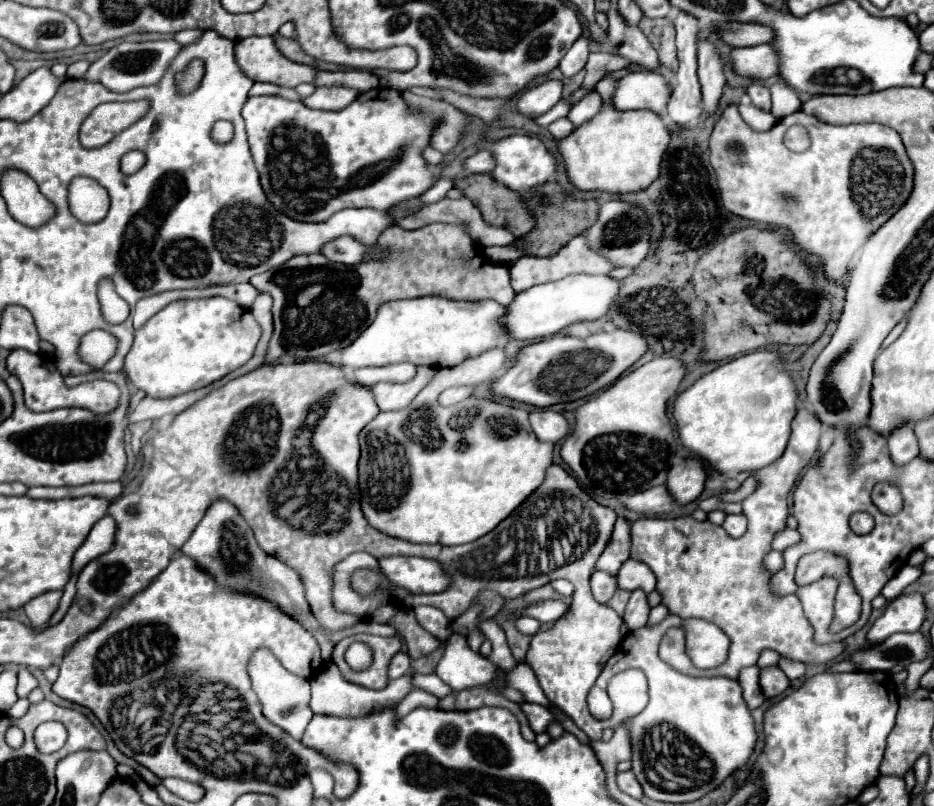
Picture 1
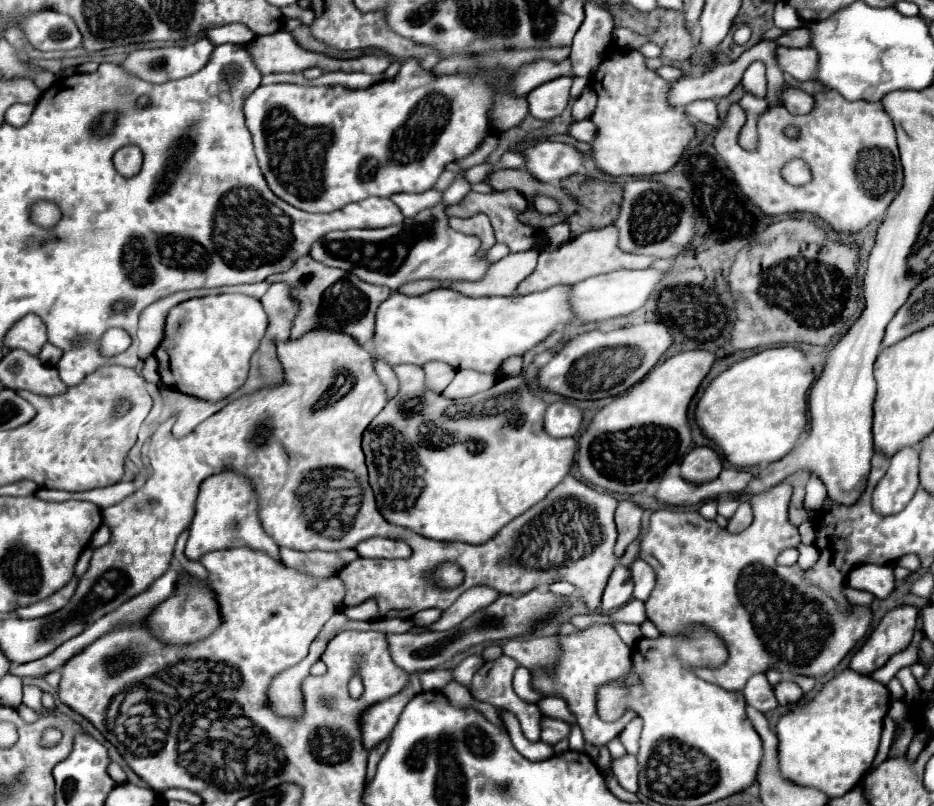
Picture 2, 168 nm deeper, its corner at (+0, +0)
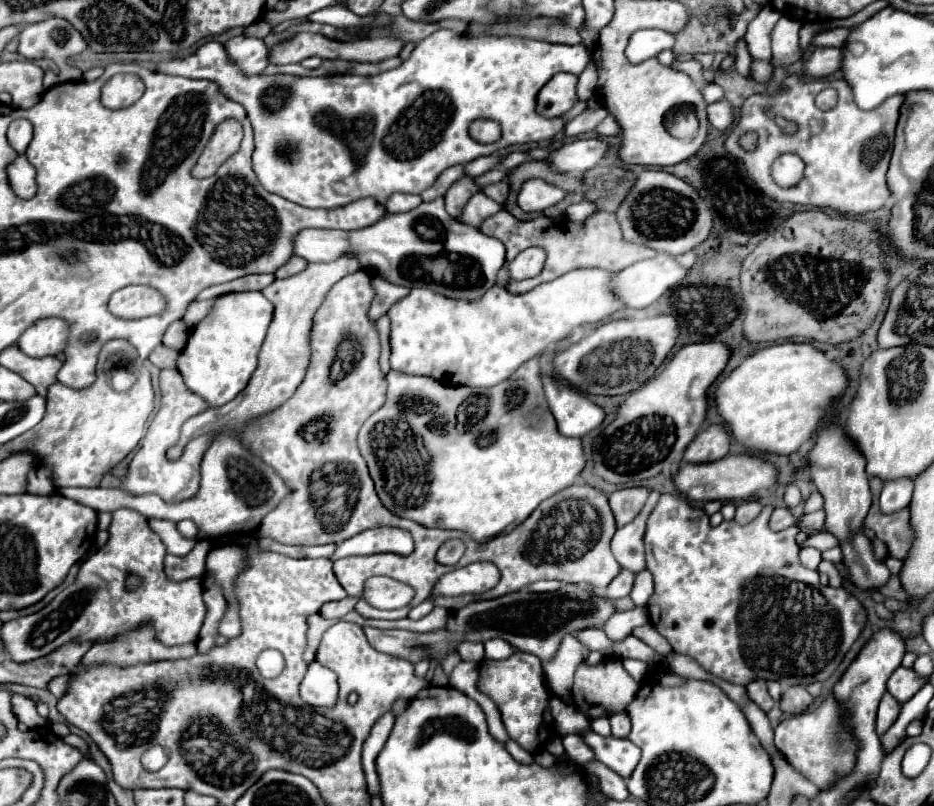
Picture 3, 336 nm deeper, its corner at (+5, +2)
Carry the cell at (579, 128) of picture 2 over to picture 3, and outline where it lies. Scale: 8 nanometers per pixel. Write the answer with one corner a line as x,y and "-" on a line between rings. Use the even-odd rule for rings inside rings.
607,116
607,118
595,128
595,132
597,132
599,136
617,136
617,134
619,134
619,124
615,122
615,118

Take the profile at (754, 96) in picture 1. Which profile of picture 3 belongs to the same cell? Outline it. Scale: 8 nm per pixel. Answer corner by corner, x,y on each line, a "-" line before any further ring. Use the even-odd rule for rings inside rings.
765,4
763,10
759,12
759,16
749,24
747,34
745,34
745,42
749,48
751,58
765,58
771,60
771,30
775,26
775,22
779,20
779,10
775,10
771,4

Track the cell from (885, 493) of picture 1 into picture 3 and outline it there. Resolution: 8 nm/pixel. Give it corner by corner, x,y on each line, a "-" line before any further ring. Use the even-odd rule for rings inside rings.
899,478
899,482
883,482
881,490
881,512
891,514
901,508
905,508
911,502
913,494
913,480
911,478

